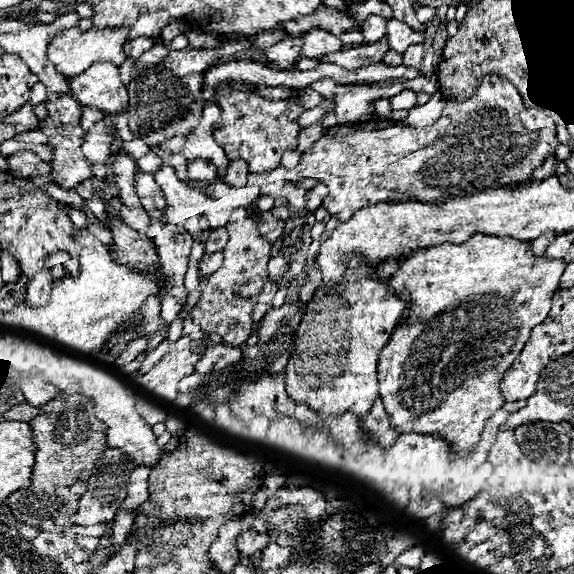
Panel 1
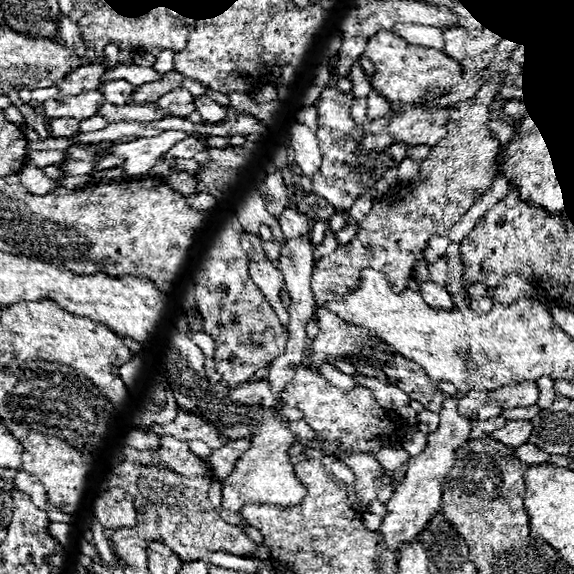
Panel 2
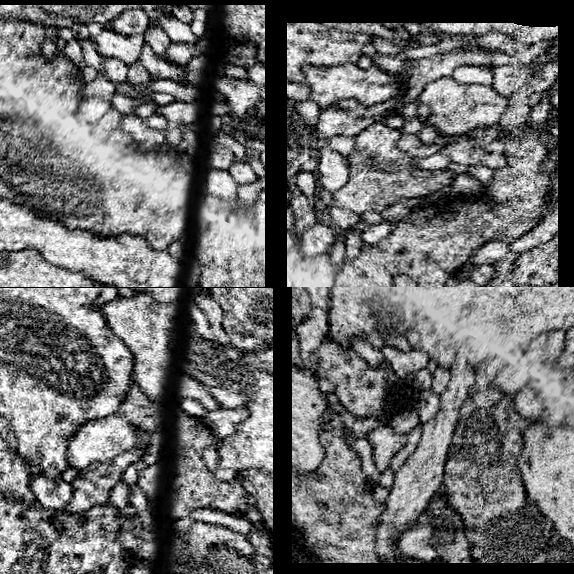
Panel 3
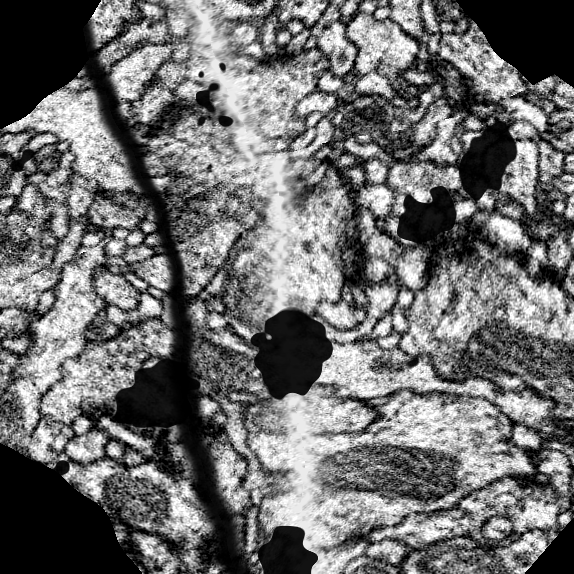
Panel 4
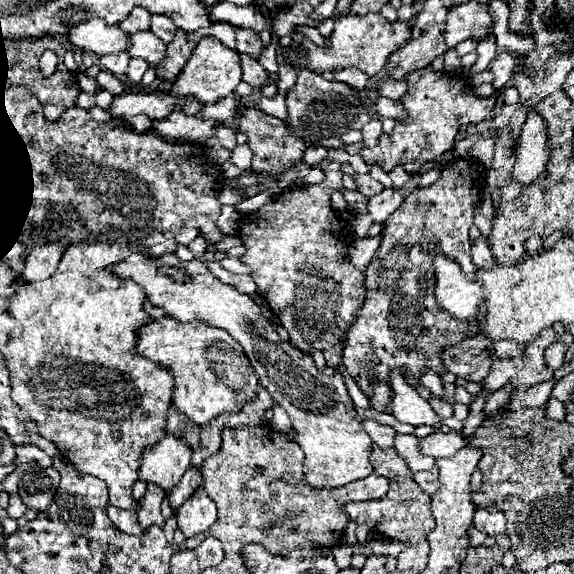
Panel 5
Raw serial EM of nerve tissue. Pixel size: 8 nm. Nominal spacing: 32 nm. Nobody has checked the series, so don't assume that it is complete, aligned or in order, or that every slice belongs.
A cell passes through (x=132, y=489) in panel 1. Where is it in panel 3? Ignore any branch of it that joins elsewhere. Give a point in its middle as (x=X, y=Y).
(x=414, y=542)

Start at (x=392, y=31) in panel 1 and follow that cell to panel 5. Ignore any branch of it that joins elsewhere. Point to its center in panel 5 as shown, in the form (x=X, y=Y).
(x=94, y=36)

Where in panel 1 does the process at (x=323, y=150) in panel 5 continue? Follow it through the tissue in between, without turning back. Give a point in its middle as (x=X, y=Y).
(x=197, y=170)

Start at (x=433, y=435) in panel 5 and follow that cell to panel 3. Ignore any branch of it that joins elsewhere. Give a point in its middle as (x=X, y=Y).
(x=385, y=444)

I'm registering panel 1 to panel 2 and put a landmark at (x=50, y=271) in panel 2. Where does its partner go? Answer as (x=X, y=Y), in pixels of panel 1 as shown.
(x=466, y=203)

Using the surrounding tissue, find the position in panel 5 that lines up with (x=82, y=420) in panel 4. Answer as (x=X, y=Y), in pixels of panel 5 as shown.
(x=391, y=558)

